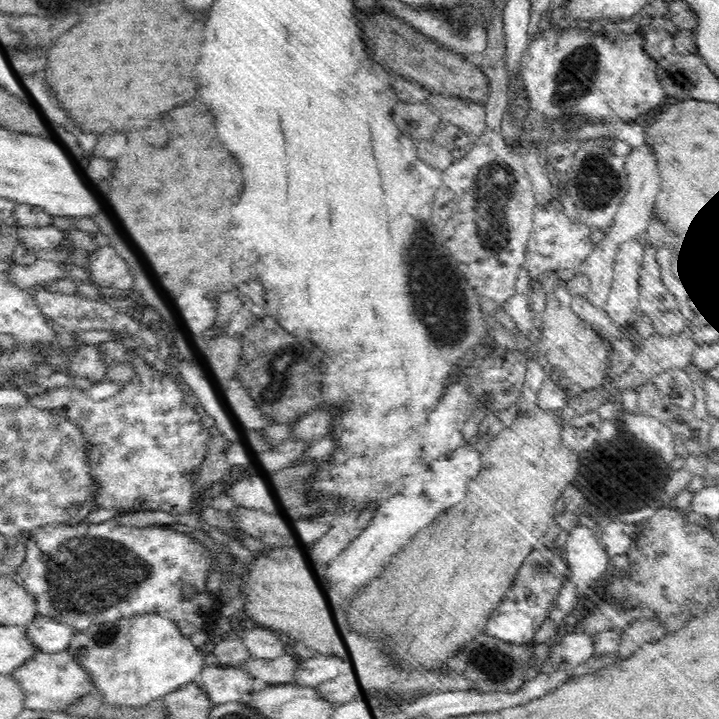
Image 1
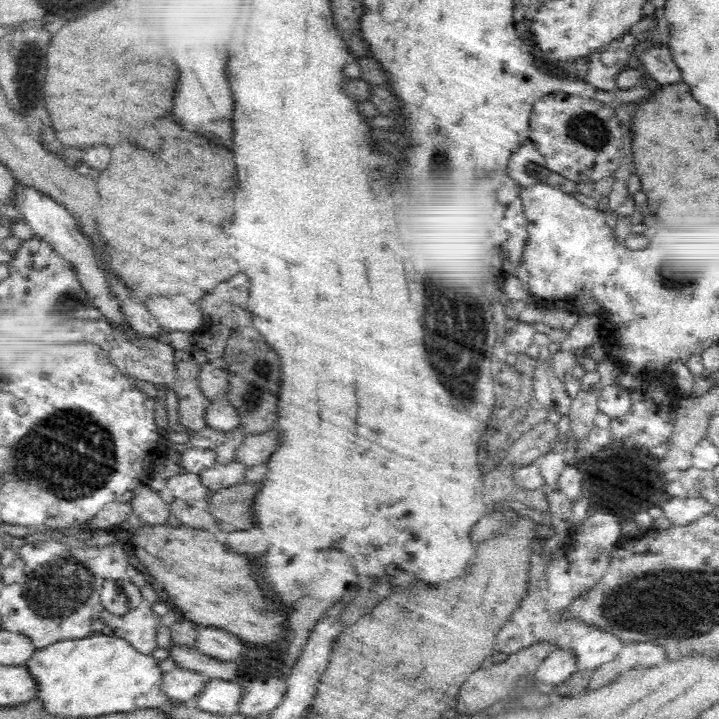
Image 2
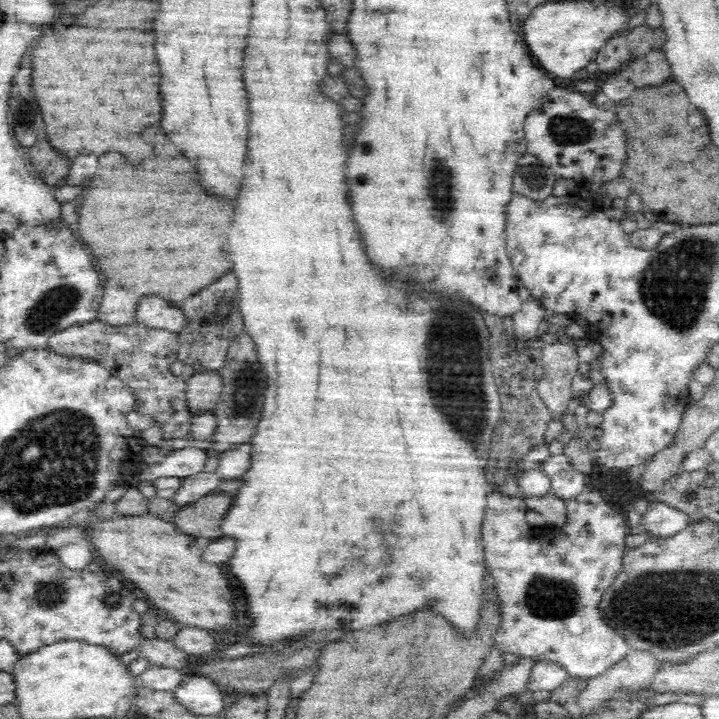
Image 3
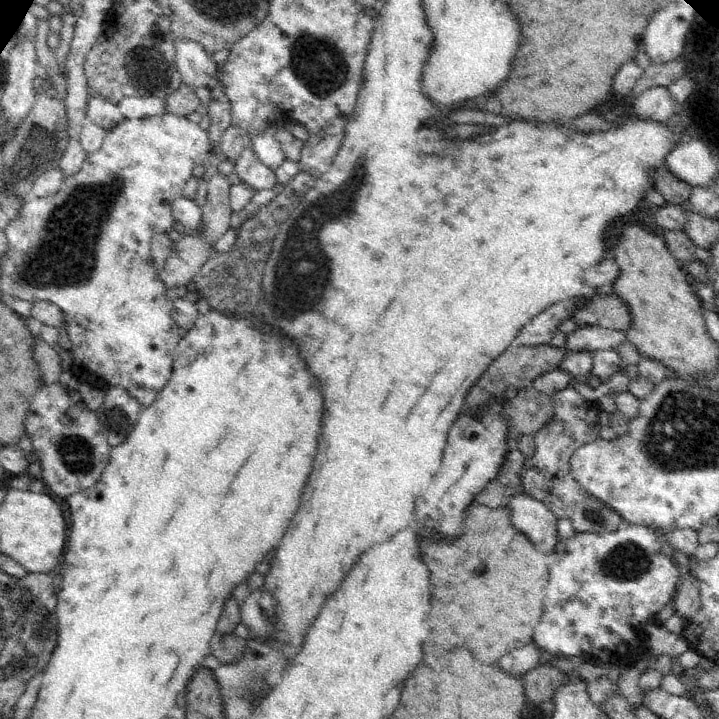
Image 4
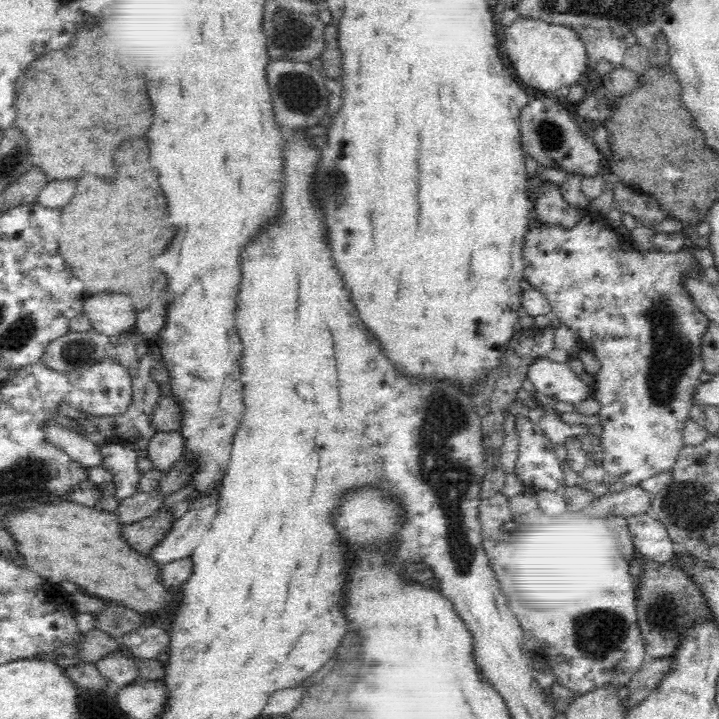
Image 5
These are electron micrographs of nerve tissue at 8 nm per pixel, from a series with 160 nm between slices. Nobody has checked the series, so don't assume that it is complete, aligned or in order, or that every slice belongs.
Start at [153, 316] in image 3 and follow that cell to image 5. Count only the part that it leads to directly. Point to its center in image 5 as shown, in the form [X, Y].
[110, 314]

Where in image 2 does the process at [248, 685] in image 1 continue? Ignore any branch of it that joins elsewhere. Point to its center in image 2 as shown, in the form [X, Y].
[183, 686]

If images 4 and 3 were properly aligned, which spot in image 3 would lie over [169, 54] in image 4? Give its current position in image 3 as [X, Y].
[680, 524]

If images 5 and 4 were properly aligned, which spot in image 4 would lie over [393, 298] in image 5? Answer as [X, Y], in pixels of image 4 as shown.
[299, 395]

